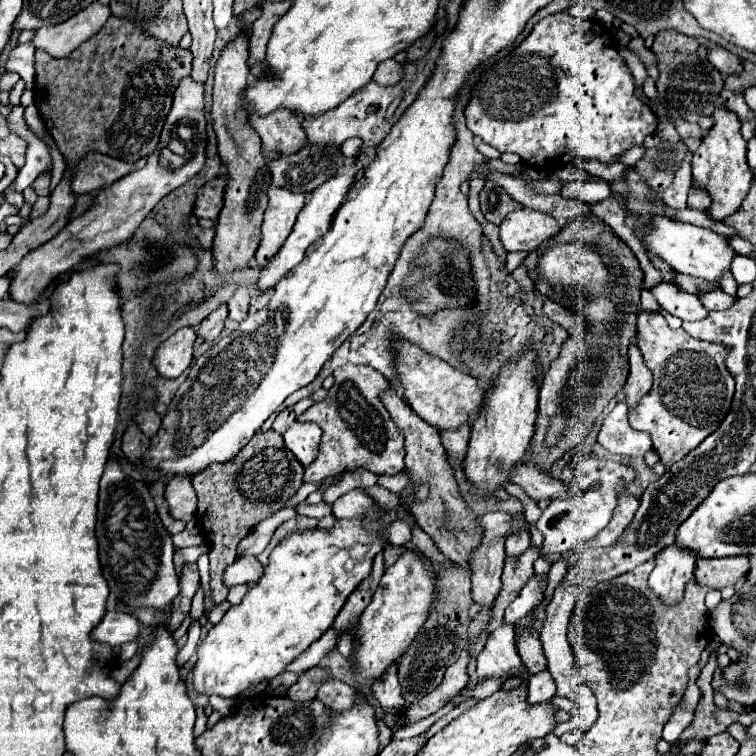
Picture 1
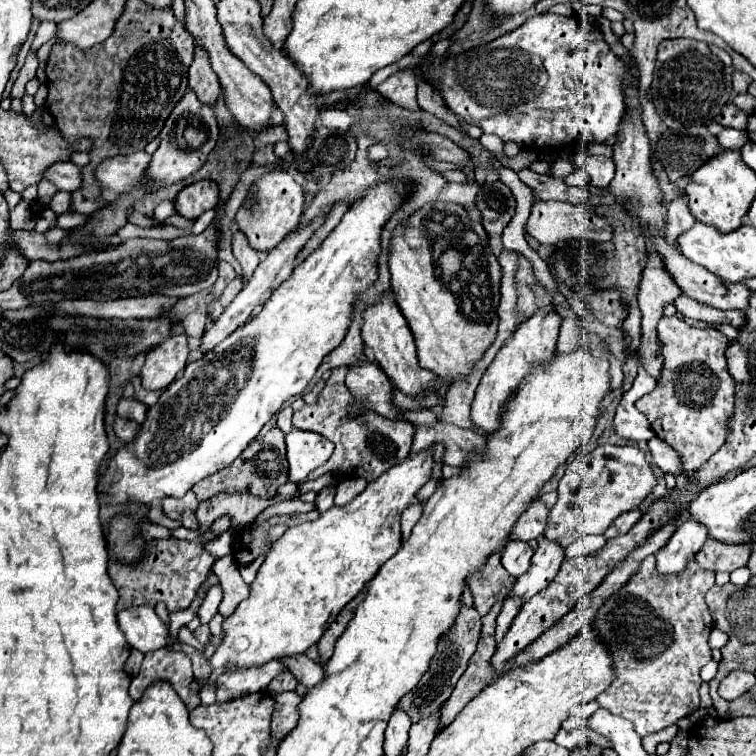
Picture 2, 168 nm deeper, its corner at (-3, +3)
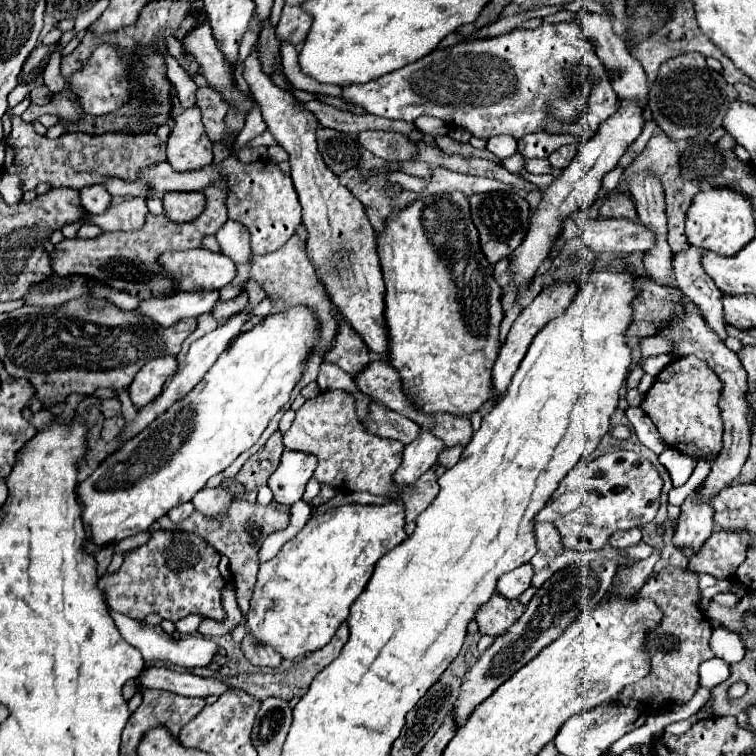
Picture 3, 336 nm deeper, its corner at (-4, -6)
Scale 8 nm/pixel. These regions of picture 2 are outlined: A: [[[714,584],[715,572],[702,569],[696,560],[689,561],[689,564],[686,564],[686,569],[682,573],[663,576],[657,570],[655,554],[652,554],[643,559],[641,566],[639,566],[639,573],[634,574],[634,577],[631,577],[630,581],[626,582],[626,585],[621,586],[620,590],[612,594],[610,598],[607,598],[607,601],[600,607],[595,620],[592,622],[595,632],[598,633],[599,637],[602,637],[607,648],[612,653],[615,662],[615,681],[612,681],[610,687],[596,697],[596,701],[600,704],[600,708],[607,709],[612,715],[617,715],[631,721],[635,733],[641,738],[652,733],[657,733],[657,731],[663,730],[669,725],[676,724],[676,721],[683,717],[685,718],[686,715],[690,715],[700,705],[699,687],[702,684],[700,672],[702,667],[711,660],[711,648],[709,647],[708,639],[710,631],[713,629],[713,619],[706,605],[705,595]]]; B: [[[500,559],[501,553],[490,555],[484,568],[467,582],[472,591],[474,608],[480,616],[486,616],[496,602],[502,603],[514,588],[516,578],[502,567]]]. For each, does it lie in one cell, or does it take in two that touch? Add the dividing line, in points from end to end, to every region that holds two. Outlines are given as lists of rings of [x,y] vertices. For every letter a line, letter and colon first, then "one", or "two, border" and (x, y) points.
A: one
B: one

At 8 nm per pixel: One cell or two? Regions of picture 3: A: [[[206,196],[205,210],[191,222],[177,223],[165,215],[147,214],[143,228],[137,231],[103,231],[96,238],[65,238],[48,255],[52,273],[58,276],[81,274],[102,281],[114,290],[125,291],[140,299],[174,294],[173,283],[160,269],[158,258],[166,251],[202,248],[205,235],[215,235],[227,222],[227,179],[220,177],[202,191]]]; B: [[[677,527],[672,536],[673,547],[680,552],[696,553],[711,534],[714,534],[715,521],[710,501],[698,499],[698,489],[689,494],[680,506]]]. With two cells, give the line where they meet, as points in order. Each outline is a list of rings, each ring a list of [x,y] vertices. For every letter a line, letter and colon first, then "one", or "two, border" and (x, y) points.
A: one
B: one

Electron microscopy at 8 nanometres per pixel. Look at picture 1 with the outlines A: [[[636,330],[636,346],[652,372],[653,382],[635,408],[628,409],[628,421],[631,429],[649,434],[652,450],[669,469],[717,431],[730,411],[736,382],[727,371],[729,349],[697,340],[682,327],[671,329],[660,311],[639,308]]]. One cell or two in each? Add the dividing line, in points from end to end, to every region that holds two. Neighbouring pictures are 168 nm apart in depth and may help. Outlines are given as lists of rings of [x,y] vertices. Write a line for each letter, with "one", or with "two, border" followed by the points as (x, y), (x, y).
A: one

